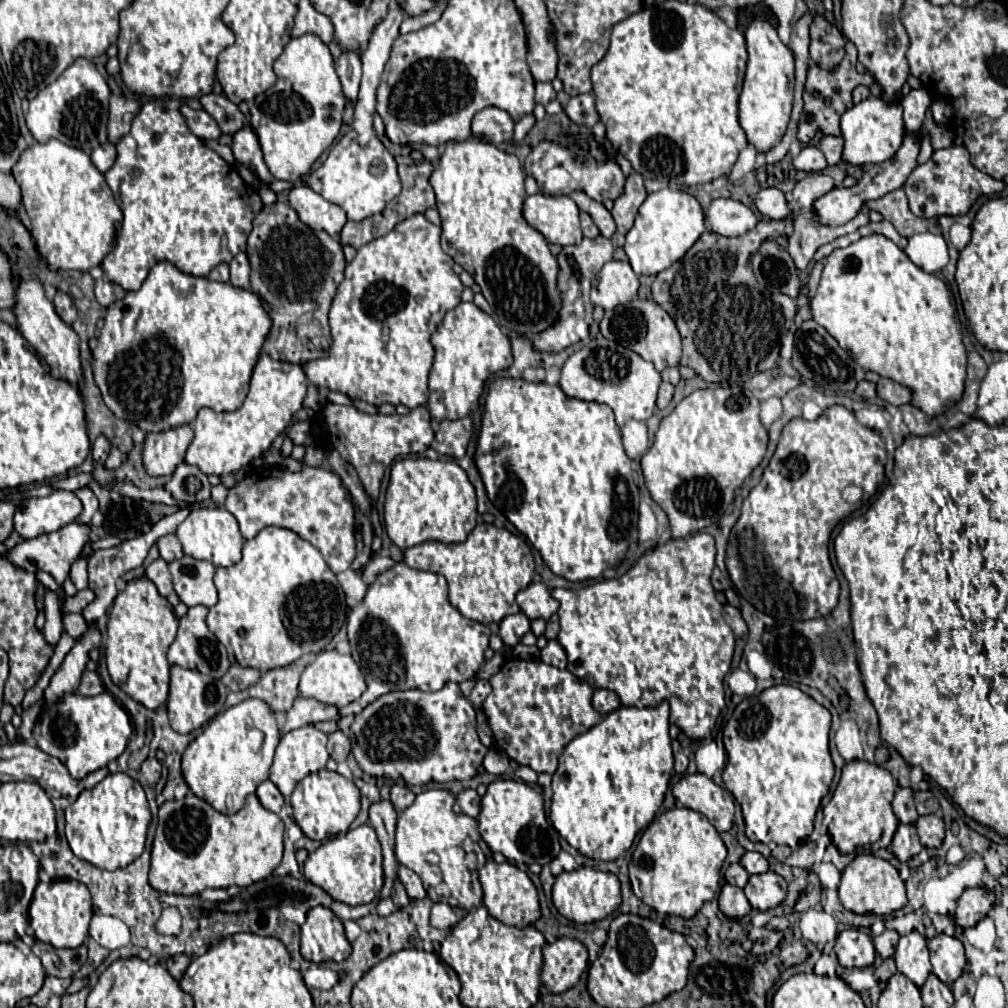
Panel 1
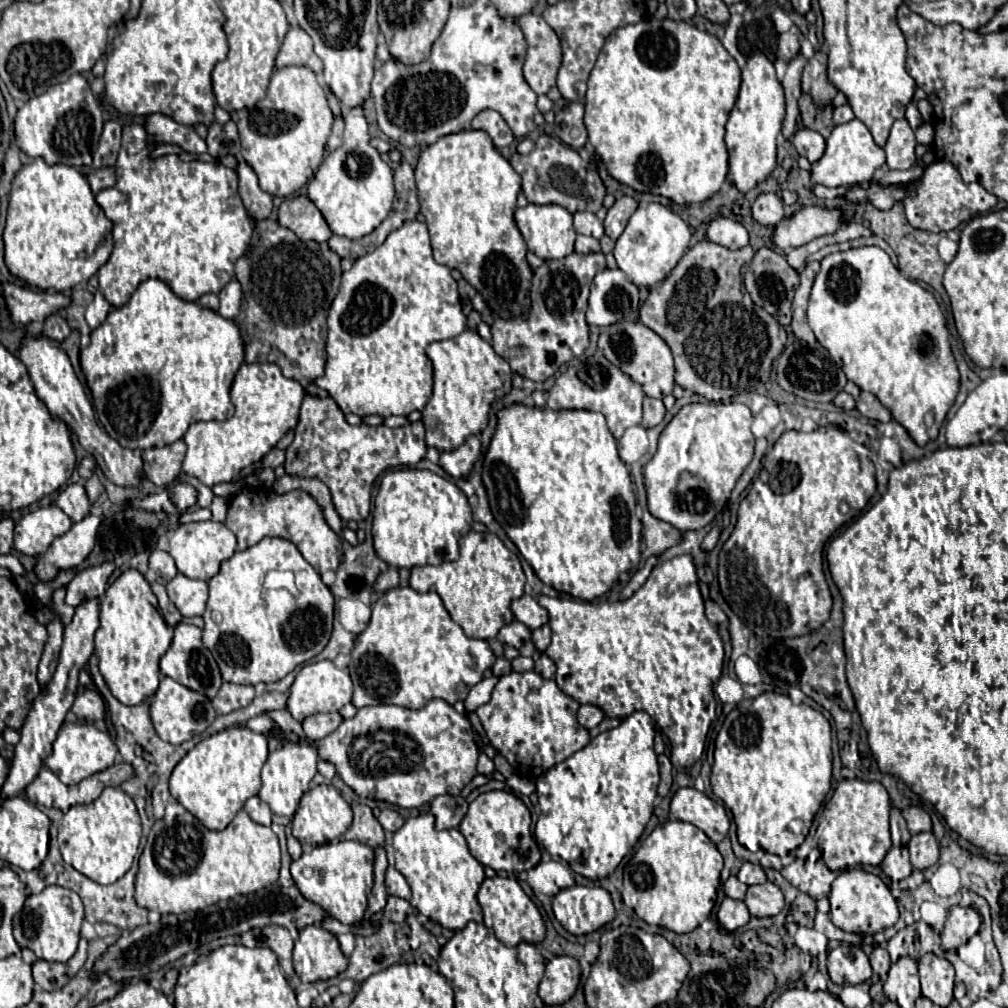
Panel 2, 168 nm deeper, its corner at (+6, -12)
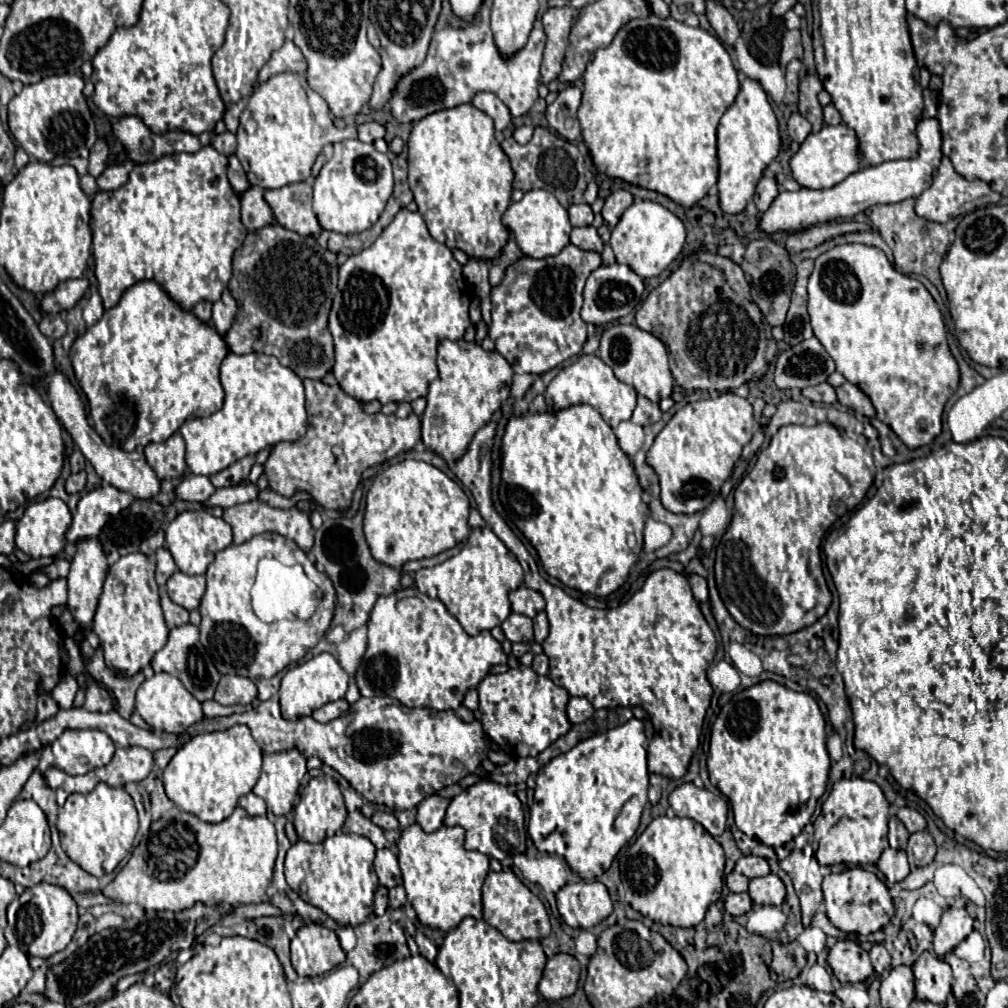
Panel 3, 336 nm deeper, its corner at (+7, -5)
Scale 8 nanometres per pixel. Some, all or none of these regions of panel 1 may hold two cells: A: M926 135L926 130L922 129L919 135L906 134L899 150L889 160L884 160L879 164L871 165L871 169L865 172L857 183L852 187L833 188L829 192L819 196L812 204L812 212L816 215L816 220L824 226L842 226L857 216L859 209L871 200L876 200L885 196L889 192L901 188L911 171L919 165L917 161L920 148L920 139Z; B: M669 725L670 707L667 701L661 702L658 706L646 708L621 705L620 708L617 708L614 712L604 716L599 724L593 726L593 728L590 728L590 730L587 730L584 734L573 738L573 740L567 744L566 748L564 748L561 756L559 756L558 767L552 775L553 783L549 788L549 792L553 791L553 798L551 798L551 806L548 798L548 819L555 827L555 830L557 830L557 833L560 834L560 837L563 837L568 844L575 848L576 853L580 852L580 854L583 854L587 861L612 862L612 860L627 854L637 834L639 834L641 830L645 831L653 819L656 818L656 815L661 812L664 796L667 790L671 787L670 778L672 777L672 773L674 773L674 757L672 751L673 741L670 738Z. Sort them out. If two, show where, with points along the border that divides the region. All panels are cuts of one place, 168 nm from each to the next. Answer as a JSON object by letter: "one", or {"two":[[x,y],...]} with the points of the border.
{"A":"one","B":"one"}

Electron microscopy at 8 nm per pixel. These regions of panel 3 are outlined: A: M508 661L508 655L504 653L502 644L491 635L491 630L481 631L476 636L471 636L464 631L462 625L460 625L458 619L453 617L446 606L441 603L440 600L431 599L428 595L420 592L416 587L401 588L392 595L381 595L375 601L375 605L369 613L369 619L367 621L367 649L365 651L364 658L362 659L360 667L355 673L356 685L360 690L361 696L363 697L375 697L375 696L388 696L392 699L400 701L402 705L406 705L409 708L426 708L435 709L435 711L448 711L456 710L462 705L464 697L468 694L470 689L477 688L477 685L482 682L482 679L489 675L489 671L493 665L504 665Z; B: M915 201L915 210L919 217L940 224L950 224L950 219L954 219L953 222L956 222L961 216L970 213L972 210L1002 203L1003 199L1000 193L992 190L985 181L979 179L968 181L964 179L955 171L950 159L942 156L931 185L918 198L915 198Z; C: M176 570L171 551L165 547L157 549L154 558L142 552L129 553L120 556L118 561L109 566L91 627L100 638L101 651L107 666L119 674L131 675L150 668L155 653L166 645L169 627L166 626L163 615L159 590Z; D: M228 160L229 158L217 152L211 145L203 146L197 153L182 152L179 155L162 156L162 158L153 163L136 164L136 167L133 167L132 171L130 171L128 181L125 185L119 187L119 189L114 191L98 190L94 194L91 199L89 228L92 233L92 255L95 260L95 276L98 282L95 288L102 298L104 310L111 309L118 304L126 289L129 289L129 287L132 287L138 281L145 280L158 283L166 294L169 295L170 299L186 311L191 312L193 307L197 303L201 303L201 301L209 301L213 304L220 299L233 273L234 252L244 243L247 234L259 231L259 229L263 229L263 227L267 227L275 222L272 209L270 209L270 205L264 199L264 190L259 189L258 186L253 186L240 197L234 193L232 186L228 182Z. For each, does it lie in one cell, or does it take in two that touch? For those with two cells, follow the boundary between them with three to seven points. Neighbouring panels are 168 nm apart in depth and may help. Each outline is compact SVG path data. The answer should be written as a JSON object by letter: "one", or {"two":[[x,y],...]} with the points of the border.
{"A":"one","B":"one","C":{"two":[[154,558],[154,579],[161,585]]},"D":{"two":[[239,197],[240,219],[247,233]]}}

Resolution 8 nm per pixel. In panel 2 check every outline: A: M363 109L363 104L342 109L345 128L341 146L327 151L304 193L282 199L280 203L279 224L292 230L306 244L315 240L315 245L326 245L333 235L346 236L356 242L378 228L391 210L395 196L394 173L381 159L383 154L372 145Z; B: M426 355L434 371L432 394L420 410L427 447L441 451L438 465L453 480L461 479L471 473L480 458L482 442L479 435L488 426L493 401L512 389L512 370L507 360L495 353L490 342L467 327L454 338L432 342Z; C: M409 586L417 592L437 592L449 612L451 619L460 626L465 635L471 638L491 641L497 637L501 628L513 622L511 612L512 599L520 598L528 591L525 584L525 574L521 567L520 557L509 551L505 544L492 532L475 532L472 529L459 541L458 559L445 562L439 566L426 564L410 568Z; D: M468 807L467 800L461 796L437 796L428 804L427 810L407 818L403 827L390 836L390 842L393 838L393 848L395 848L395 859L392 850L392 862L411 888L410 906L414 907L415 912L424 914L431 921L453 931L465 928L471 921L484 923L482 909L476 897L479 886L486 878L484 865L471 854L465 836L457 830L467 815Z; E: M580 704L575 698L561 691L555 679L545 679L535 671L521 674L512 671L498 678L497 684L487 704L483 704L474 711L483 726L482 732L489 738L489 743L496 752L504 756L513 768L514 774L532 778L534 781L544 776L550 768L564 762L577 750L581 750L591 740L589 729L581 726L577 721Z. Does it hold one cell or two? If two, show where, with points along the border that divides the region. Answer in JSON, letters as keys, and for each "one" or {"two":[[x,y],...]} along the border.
{"A":{"two":[[305,193],[321,214],[334,234]]},"B":{"two":[[478,436],[476,434],[469,435],[453,449],[441,451]]},"C":"one","D":{"two":[[427,809],[434,816],[433,825],[438,830],[456,830]]},"E":"one"}

